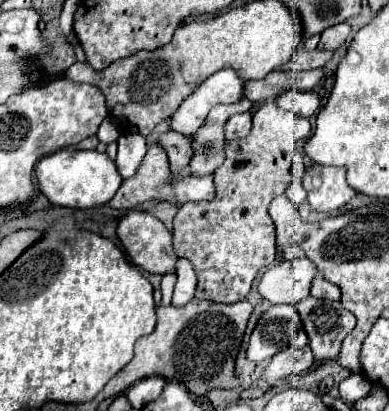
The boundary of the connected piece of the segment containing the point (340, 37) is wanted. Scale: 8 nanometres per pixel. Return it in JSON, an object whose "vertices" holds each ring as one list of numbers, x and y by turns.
{"vertices":[[340,23,340,25,334,25,334,27,326,29,322,33,322,37,320,37,318,49,332,49,332,51,336,51,338,47,342,47,348,41,350,31,352,31,352,27,348,23]]}

